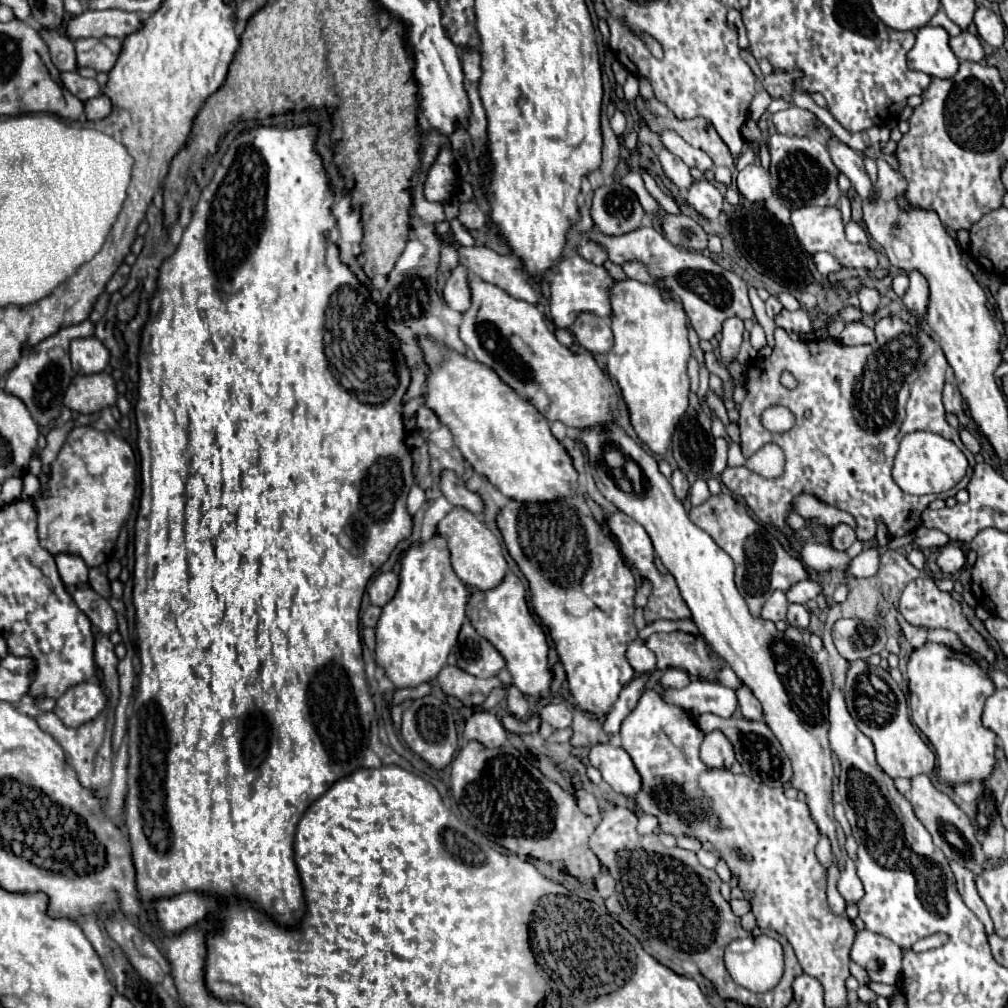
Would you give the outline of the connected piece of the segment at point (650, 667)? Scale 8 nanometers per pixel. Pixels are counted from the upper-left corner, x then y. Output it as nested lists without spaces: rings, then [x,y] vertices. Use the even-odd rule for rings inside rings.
[[[635,639],[629,649],[627,649],[627,659],[631,663],[631,667],[637,671],[637,673],[653,673],[657,669],[657,659],[655,659],[655,653],[651,649],[647,649],[645,641],[641,639]]]

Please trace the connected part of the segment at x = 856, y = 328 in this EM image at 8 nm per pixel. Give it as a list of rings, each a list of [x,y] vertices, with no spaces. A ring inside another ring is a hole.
[[[847,323],[845,329],[839,335],[841,345],[865,345],[865,343],[875,343],[875,333],[871,327],[863,323]]]

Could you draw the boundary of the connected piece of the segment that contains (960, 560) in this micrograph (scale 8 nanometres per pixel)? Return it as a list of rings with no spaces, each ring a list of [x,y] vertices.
[[[949,543],[949,545],[939,549],[937,565],[941,567],[943,573],[957,573],[965,565],[965,555],[963,555],[963,551],[957,545]]]

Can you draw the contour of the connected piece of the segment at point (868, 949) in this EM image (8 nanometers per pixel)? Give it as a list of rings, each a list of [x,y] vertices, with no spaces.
[[[869,929],[857,931],[851,947],[851,959],[869,973],[871,981],[897,985],[901,975],[901,951],[891,943],[891,939]]]

